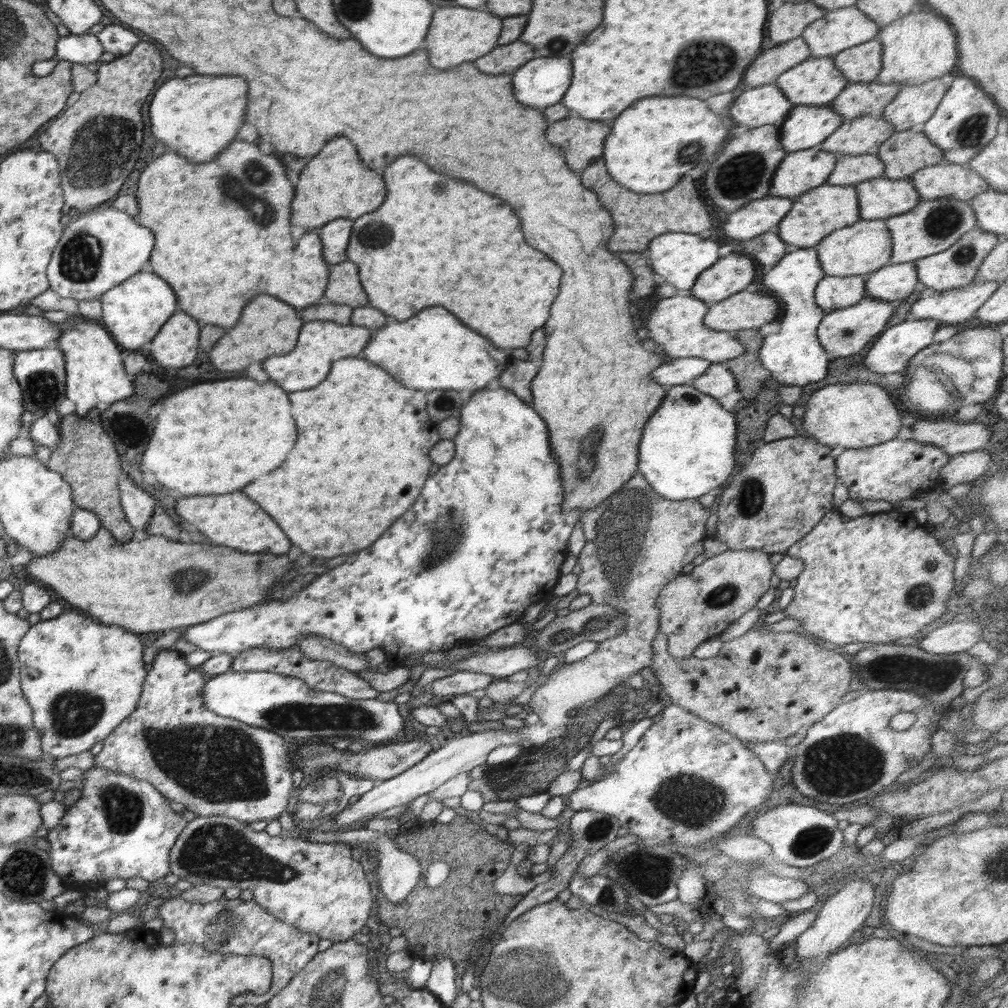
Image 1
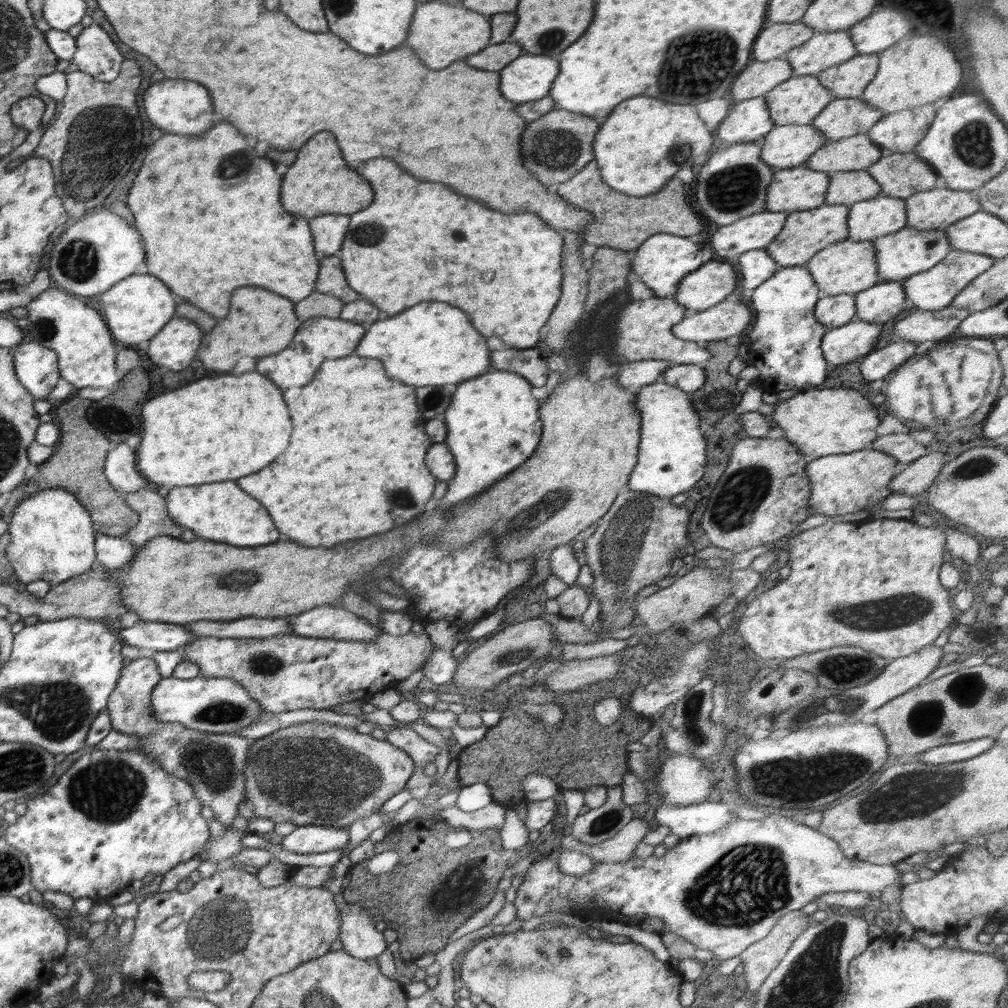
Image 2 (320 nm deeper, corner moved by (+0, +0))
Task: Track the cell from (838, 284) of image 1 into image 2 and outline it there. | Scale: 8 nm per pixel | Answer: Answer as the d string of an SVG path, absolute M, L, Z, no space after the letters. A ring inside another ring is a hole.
M838 294L819 298L814 309L816 320L827 330L832 330L854 320L855 295Z

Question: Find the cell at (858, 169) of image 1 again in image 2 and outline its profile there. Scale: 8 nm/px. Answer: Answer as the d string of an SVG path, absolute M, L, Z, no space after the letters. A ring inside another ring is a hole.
M865 170L836 172L829 177L825 204L845 204L851 207L880 194L881 186Z

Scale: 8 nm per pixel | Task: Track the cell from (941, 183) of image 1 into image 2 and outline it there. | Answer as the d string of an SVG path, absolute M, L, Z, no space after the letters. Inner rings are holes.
M932 188L905 199L907 226L916 230L947 229L957 220L981 210L975 193Z

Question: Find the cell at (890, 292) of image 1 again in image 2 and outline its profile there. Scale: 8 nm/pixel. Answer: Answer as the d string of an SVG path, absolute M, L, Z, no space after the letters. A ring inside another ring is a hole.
M902 281L877 282L870 288L855 294L856 314L854 319L882 324L898 316L907 306L908 300Z

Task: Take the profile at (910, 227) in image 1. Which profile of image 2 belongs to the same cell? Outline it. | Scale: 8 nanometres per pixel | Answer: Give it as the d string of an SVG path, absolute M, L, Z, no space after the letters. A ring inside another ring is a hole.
M905 225L904 228L873 240L876 251L878 282L904 281L909 276L924 272L948 256L950 243L944 229L916 230Z

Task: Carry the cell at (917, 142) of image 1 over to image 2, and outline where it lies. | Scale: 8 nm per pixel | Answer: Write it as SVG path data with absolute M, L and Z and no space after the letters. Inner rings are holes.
M914 152L892 153L882 157L865 171L881 186L881 194L906 199L917 192L935 188L938 176L935 170Z

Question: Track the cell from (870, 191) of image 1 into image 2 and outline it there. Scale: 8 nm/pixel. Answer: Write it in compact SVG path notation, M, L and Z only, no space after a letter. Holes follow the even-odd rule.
M878 195L849 207L849 240L874 240L894 234L907 224L905 199Z

